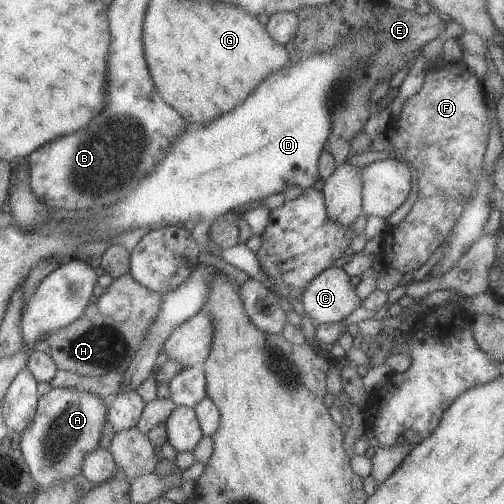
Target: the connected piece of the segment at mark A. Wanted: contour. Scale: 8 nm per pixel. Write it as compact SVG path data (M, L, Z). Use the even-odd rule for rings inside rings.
M55 387L36 400L33 418L20 432L19 448L40 489L56 487L82 472L85 456L99 447L102 424L106 420L107 400L75 390Z

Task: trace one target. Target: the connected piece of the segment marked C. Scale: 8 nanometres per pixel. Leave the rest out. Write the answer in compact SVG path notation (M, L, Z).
M331 266L321 271L306 285L300 302L306 316L318 323L338 323L361 305L349 275Z

